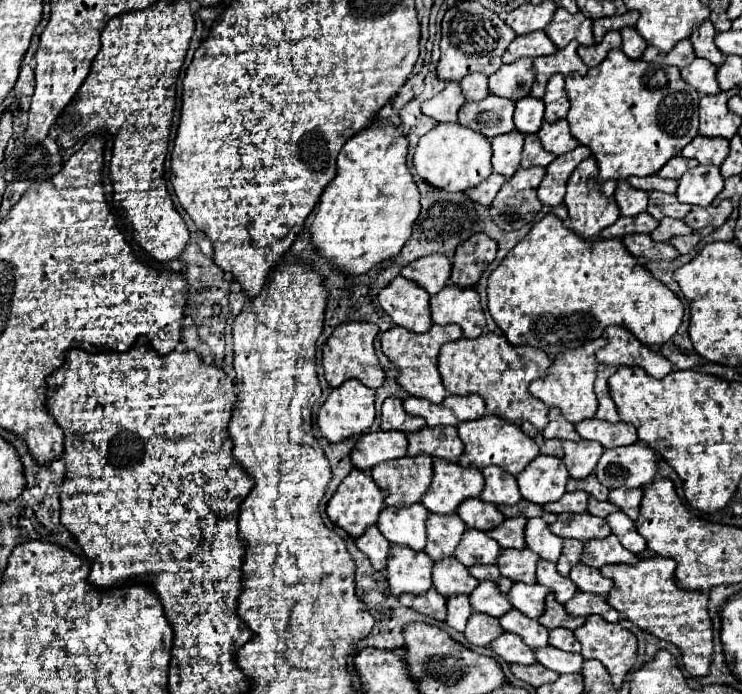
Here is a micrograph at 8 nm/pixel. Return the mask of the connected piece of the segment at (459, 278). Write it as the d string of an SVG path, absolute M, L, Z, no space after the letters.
M475 233L455 249L451 281L457 287L475 287L485 267L495 259L497 243L485 233Z

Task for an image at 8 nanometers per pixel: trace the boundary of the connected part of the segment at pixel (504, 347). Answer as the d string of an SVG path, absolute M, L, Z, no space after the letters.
M483 333L479 339L461 337L453 343L445 343L439 353L439 373L445 389L451 395L477 393L485 399L485 405L493 415L517 425L529 421L539 431L543 431L547 425L549 407L535 399L527 387L533 379L543 377L549 367L551 359L541 349L513 347L503 335L497 333Z

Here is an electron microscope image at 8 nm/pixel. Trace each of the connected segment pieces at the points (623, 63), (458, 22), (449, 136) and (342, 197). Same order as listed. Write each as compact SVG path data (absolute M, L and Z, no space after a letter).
M611 49L605 61L585 77L565 77L565 91L571 103L567 121L571 135L593 151L599 167L599 181L625 181L631 175L649 177L655 175L669 159L681 155L681 149L693 141L699 131L699 99L701 95L683 81L677 67L647 63L643 59L629 59L621 49Z
M457 1L445 13L441 33L441 59L437 63L437 75L443 81L461 81L465 75L475 71L483 75L495 73L503 65L501 57L505 49L517 37L497 13L491 13L483 9L483 5L467 1Z
M439 123L429 133L425 133L419 139L413 165L417 175L427 181L433 187L457 193L467 191L471 187L477 187L481 181L485 181L493 169L491 169L491 143L485 135L463 127L459 123Z
M377 121L371 127L359 131L343 145L337 157L335 181L331 181L331 185L327 185L327 189L323 191L319 213L311 223L313 247L341 271L353 275L367 273L377 263L395 257L405 241L411 237L413 223L419 215L419 189L407 167L407 149L409 139L391 121Z

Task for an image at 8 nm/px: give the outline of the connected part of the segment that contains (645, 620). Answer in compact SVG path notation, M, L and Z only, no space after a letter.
M647 557L637 565L605 565L601 567L601 575L613 579L613 589L607 595L611 607L625 615L639 629L655 635L657 639L669 641L679 647L685 669L693 677L703 677L709 673L711 657L713 657L713 635L711 635L711 619L707 613L709 597L701 591L683 591L673 581L675 561L663 557Z

